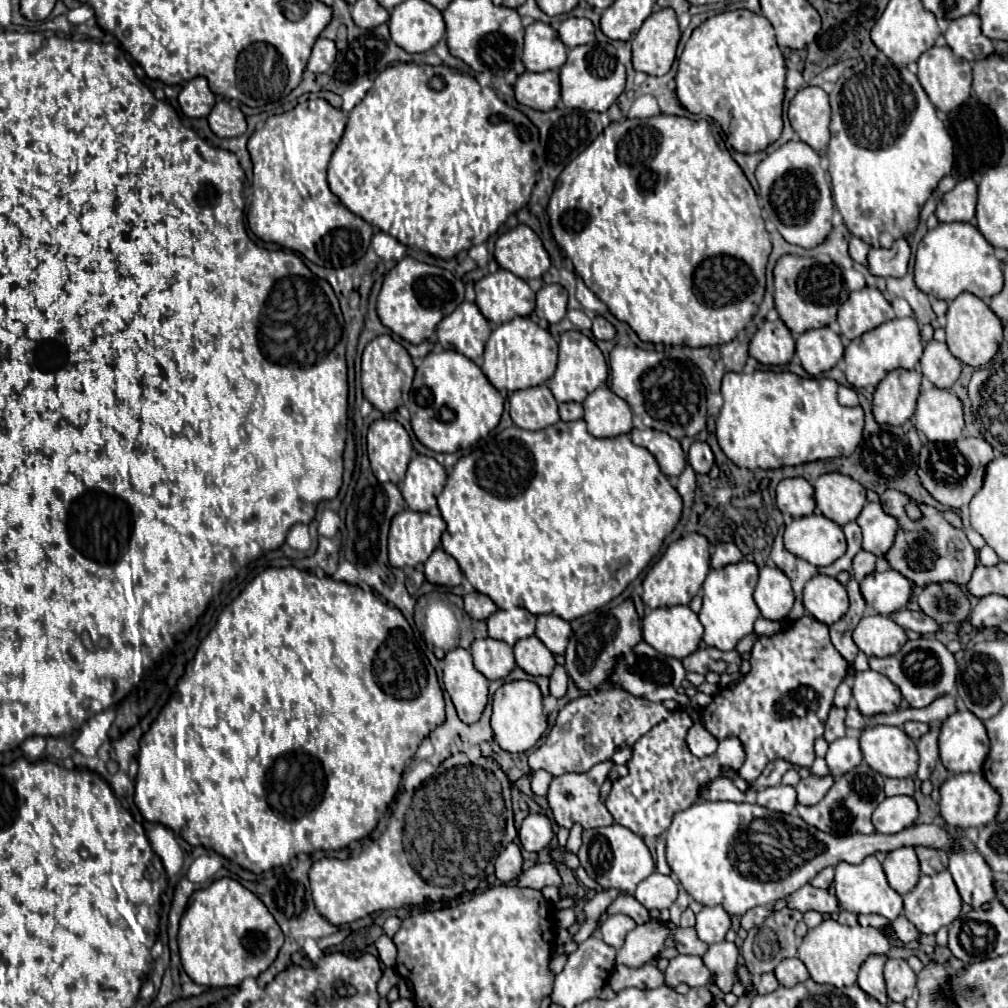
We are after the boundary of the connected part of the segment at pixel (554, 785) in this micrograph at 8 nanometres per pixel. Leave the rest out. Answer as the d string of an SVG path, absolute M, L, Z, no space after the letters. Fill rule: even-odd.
M602 761L602 763L596 763L586 773L564 773L564 775L552 779L546 799L548 799L548 807L554 815L554 823L558 827L572 829L574 823L580 823L584 829L596 829L596 827L608 827L614 823L612 815L606 811L604 803L600 801L600 787L606 781L606 777L610 775L612 767L614 767L612 761Z

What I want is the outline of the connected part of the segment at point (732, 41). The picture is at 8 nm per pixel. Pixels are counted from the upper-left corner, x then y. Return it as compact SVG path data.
M748 9L724 11L694 29L678 61L676 95L694 115L716 121L740 153L764 151L782 133L786 63L766 17Z

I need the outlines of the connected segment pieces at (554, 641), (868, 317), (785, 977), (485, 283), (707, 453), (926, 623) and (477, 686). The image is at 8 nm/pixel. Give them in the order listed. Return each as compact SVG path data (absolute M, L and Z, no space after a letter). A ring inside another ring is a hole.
M538 615L536 625L536 637L554 653L562 655L568 647L568 641L572 637L572 627L568 621L556 617L556 615Z
M864 287L850 293L848 301L840 305L840 335L852 341L894 317L894 309L884 299L884 295L876 287Z
M796 957L780 961L774 975L782 987L794 987L796 983L802 983L808 979L808 971L806 971L804 963Z
M500 269L492 275L482 277L476 283L476 305L488 321L492 321L494 325L500 325L500 323L512 321L514 317L528 317L534 311L536 303L534 303L534 291L528 287L526 281L512 275L510 271Z
M702 441L692 443L692 447L688 451L688 461L696 473L708 473L714 465L714 455L712 455L710 445L702 443Z
M902 609L902 611L892 613L890 619L894 619L900 627L904 627L904 629L912 629L912 631L922 633L922 635L942 631L942 627L940 627L934 619L930 619L928 615L924 615L922 611L908 611L908 609Z
M454 649L444 657L444 687L464 723L476 723L488 701L488 679L474 667L466 649Z

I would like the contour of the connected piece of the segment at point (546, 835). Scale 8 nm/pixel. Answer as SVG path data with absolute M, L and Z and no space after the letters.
M534 813L522 821L518 837L526 851L542 851L544 847L548 847L554 833L552 833L552 825L548 817Z

